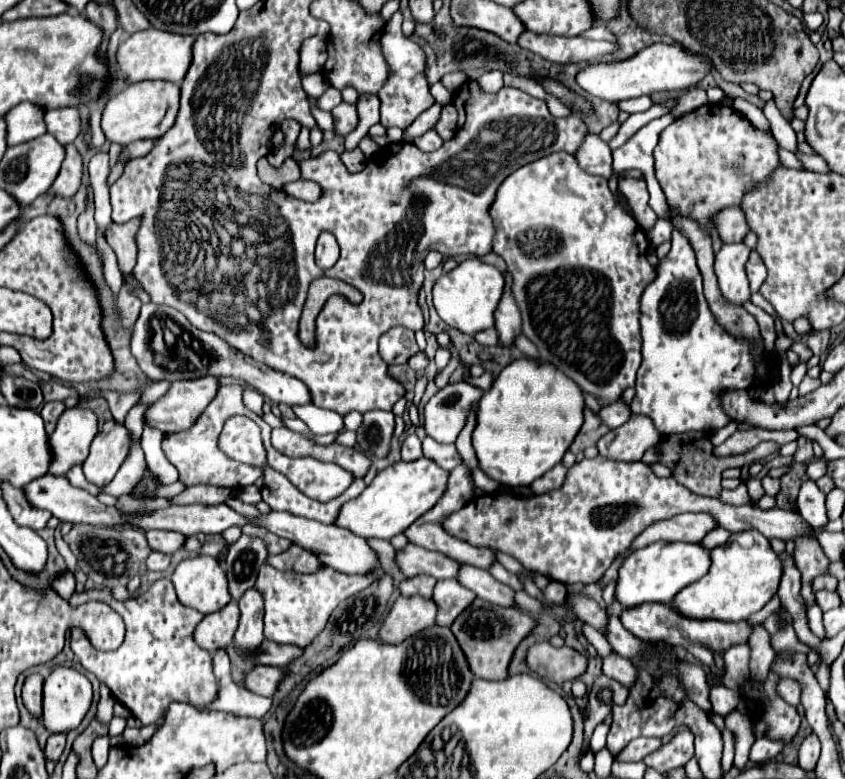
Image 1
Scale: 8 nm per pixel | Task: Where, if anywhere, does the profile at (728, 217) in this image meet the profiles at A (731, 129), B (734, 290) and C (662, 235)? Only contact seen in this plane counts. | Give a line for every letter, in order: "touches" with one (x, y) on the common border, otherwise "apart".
A: touches (720, 212)
B: touches (734, 242)
C: apart

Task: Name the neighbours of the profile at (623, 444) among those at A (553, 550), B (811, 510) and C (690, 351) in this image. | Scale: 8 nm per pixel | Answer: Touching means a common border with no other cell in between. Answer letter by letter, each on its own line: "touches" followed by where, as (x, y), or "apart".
A: touches (618, 460)
B: apart
C: touches (652, 421)

